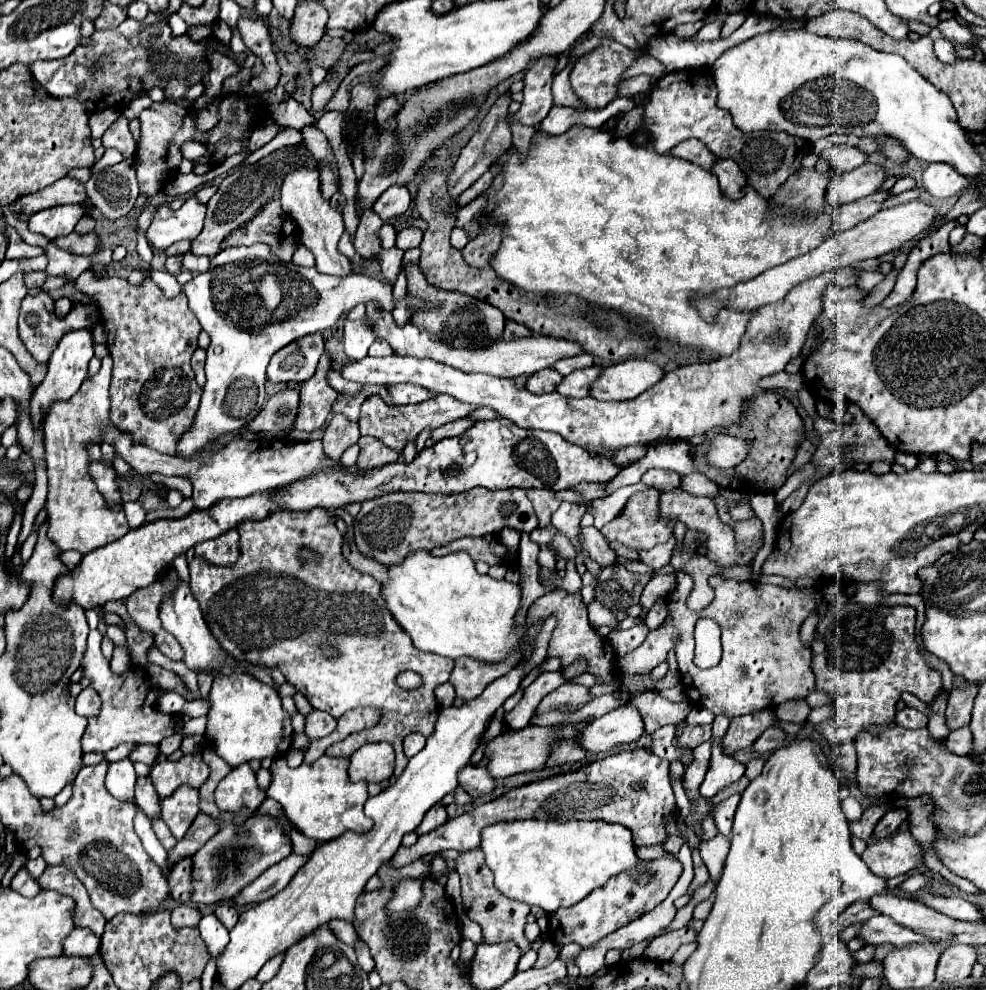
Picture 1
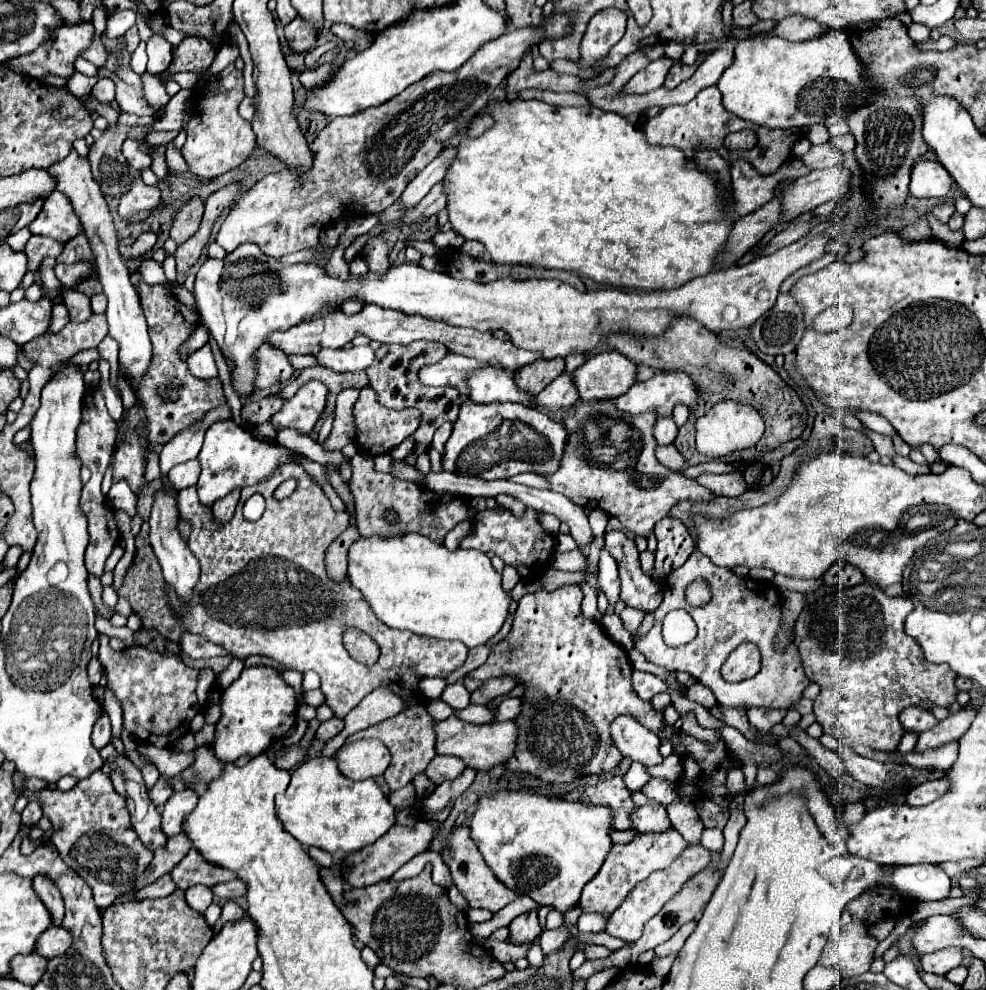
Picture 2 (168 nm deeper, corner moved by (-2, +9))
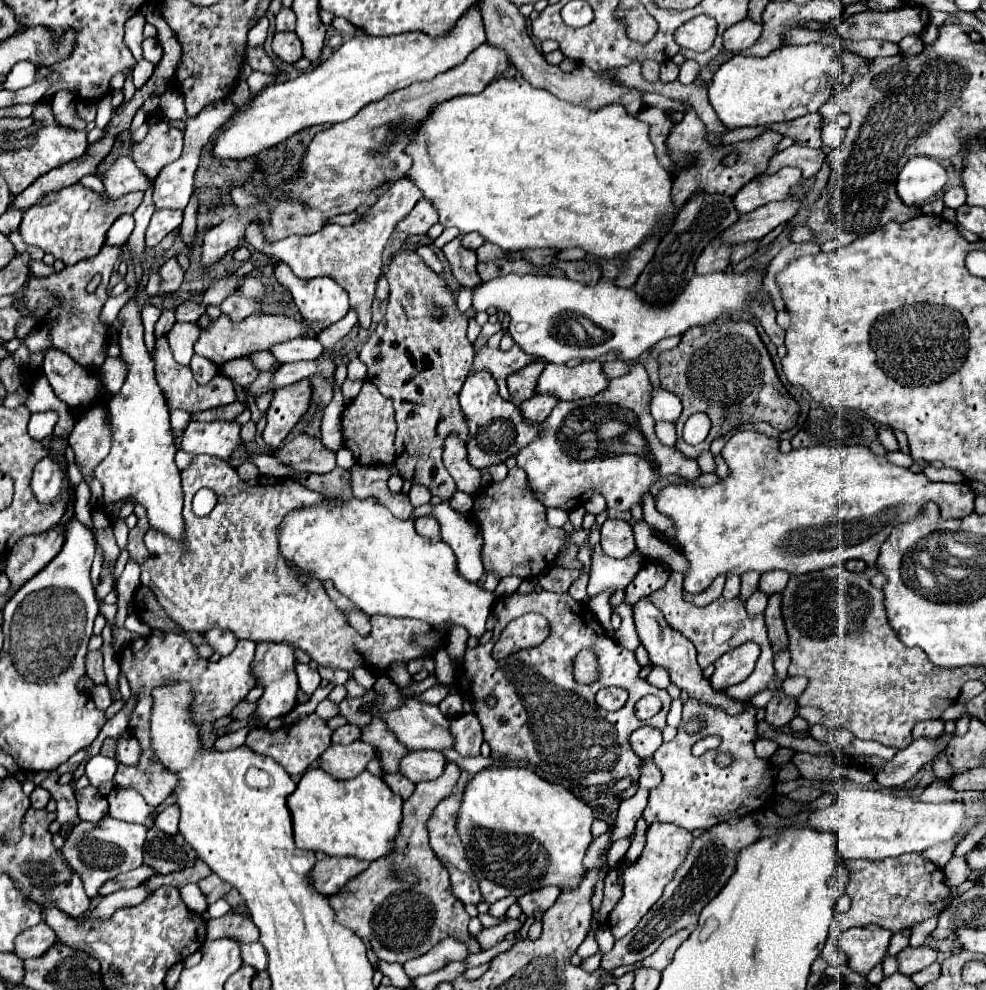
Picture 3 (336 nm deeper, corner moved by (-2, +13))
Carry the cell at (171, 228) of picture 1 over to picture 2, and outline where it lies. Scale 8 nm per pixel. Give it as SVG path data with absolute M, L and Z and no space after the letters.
M134 180L132 188L122 194L120 204L118 204L118 214L122 218L136 214L140 210L150 210L158 206L158 190L156 186L146 186L142 180Z

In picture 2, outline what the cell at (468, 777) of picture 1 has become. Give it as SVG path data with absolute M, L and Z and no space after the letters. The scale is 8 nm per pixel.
M434 756L430 760L430 764L426 766L424 774L428 780L432 780L436 786L446 782L446 780L454 780L456 776L460 776L460 772L464 770L464 762L460 758L454 756Z

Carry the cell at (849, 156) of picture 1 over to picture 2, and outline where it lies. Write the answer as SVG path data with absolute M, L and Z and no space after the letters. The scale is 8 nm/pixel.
M820 144L820 146L812 146L804 156L800 156L800 160L810 168L832 168L838 166L842 162L842 154L838 150L834 150L830 144Z

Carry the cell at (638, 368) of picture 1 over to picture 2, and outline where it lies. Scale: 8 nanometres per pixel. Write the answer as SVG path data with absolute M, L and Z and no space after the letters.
M600 352L590 356L572 372L574 386L582 400L616 398L628 392L636 380L636 364L620 352Z

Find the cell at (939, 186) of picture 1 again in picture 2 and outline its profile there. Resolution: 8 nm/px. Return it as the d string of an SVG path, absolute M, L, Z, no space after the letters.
M918 160L912 168L910 194L914 198L944 198L952 188L952 178L936 160Z

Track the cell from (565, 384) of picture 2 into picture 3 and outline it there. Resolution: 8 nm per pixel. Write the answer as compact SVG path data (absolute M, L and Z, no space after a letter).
M536 394L530 400L524 400L520 404L522 414L526 414L526 418L530 418L530 422L544 422L550 412L556 408L558 398L552 394Z

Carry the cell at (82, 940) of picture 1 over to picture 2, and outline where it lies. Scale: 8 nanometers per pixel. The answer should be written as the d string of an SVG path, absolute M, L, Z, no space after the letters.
M50 926L50 930L42 932L42 938L38 938L38 946L34 946L36 954L42 954L44 958L54 958L58 954L64 954L72 944L72 936L68 930L60 926Z

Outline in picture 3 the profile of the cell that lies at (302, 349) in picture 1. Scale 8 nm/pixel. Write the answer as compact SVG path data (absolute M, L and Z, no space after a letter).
M242 356L242 358L226 362L222 366L222 374L234 378L240 386L250 386L260 376L260 370L252 364L250 356Z

